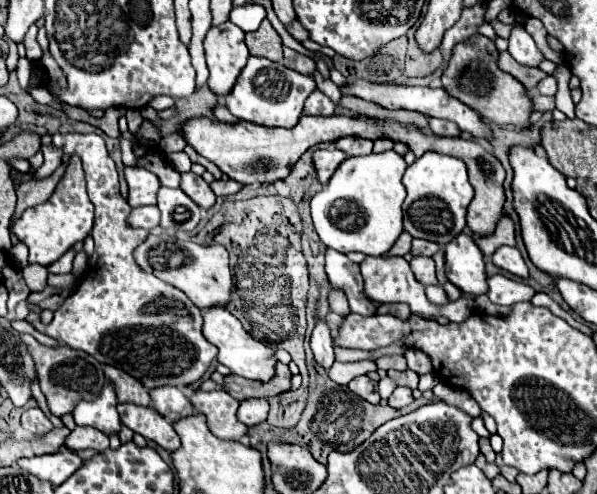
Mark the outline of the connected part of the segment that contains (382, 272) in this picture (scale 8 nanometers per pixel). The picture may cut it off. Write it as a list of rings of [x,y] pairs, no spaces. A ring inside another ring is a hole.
[[[366,256],[364,262],[360,264],[360,270],[362,270],[362,278],[364,278],[364,294],[376,304],[382,304],[382,302],[404,302],[416,314],[422,314],[422,316],[428,316],[428,318],[438,318],[438,314],[442,314],[442,316],[446,316],[452,322],[464,320],[466,314],[470,314],[474,310],[474,300],[470,296],[468,298],[462,296],[460,300],[444,304],[444,306],[434,306],[426,298],[424,286],[414,278],[414,274],[410,270],[410,264],[402,256]]]

